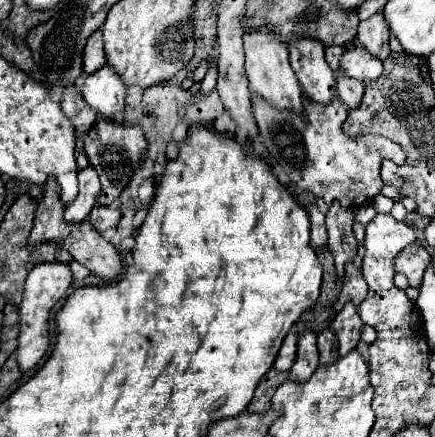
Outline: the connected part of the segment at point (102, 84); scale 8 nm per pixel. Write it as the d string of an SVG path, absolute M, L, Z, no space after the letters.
M105 64L101 70L87 76L83 98L101 116L115 118L125 108L125 90L123 78Z

